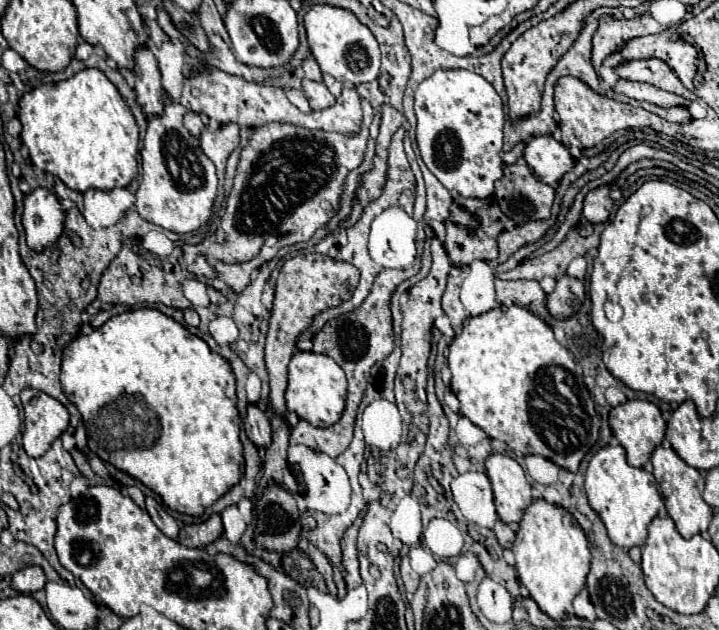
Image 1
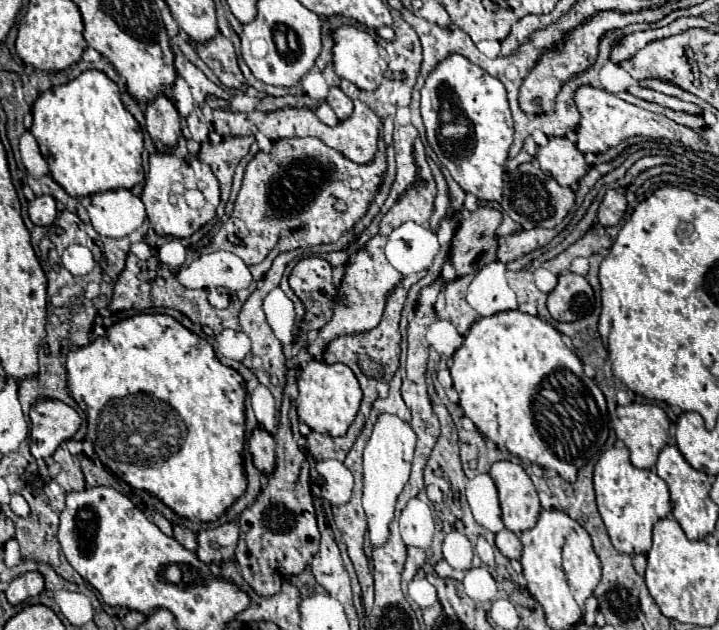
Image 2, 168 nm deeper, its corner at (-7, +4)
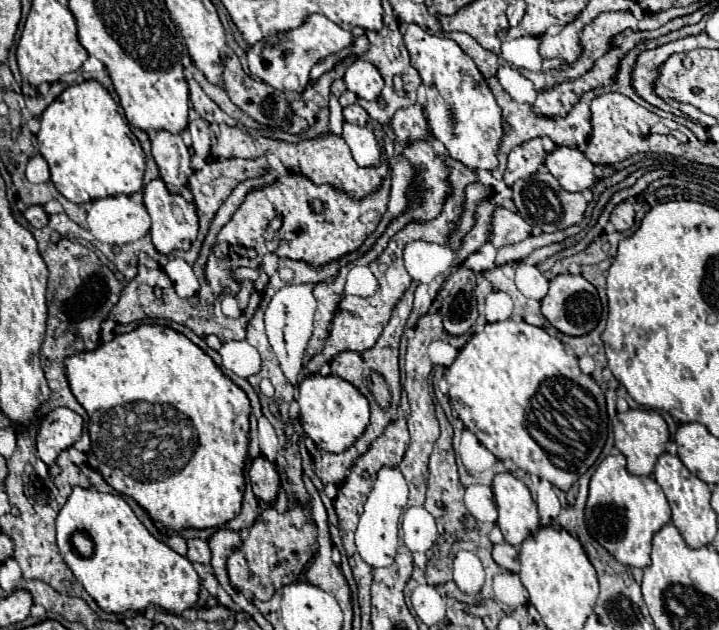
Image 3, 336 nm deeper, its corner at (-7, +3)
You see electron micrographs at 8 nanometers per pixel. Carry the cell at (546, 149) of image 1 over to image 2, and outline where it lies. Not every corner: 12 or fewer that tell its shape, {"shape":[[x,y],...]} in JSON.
{"shape":[[566,137],[538,147],[540,169],[562,187],[586,173],[584,155]]}

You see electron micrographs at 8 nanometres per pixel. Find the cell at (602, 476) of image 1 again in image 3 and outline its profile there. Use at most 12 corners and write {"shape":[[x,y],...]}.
{"shape":[[606,456],[584,518],[620,564],[650,566],[652,536],[670,522],[656,480]]}

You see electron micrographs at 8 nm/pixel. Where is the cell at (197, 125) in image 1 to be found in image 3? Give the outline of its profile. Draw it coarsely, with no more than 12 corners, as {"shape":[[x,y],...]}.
{"shape":[[198,118],[188,128],[196,156],[210,156],[210,128]]}

